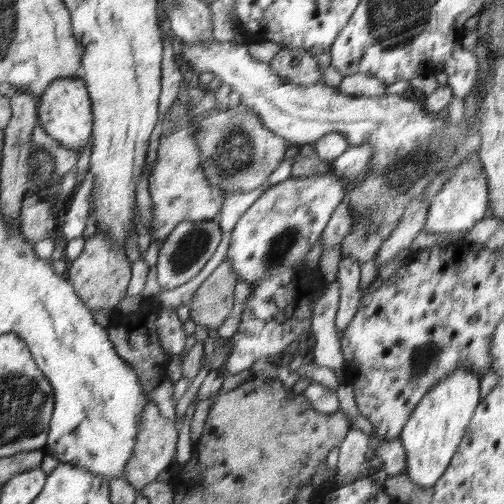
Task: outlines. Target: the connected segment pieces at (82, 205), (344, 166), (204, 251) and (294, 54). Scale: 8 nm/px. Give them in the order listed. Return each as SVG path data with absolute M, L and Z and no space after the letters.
M90 170L80 183L77 192L71 199L71 207L63 226L63 234L67 240L78 240L86 234L86 226L90 222L92 194L95 189L95 174Z
M360 144L360 146L350 146L343 155L335 158L332 163L332 171L339 179L353 181L358 178L372 158L372 146L370 144Z
M219 218L212 221L186 221L179 224L159 252L157 272L162 292L180 288L194 280L212 260L220 244L222 244L222 228Z
M282 47L267 63L286 82L303 86L324 83L317 58L306 49Z

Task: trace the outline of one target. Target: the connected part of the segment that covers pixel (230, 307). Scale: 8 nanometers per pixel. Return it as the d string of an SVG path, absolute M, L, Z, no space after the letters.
M226 259L202 285L191 302L191 318L196 324L218 330L234 312L239 276L233 262Z

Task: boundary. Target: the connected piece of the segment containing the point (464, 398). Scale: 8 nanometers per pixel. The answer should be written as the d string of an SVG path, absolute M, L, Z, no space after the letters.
M460 367L454 374L438 382L424 398L424 404L416 408L412 424L404 428L404 436L398 436L407 454L408 475L416 484L434 487L451 464L463 436L470 426L472 415L482 402L479 393L480 378L470 369Z

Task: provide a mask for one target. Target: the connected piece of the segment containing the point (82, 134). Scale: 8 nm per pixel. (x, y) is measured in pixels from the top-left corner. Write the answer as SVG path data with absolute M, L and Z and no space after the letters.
M85 78L56 80L56 84L48 88L44 100L39 102L39 108L41 126L62 146L81 154L89 140L95 138L95 102L92 101Z

